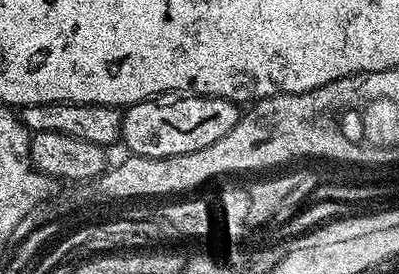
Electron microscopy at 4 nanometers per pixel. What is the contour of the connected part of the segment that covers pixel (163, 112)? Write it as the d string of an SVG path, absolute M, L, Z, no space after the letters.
M183 95L178 99L139 101L136 105L126 106L121 141L127 144L126 152L137 157L185 155L217 143L221 135L229 135L229 131L233 131L239 120L240 106L220 97Z

